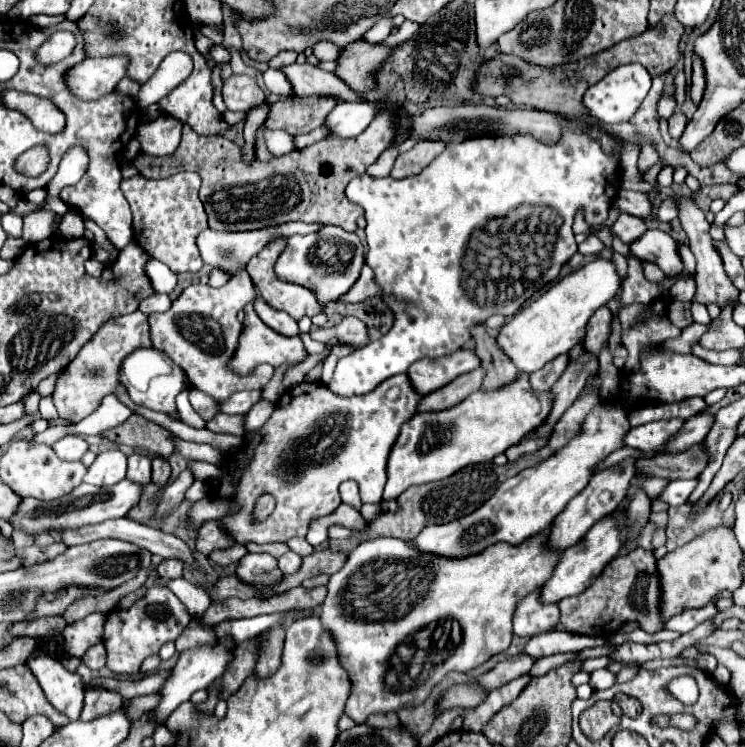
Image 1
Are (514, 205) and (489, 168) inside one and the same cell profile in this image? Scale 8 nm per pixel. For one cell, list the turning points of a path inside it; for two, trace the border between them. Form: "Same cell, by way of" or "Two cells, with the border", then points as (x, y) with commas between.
Same cell, by way of (497, 187)

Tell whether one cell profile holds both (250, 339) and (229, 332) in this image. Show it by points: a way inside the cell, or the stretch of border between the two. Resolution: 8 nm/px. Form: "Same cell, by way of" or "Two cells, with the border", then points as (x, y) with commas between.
Two cells, with the border (242, 323), (243, 329), (238, 339), (237, 349), (235, 350), (233, 357), (229, 361)

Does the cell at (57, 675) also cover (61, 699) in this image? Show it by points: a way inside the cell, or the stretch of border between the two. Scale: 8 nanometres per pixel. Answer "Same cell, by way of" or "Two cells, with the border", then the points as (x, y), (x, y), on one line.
Same cell, by way of (58, 690)

